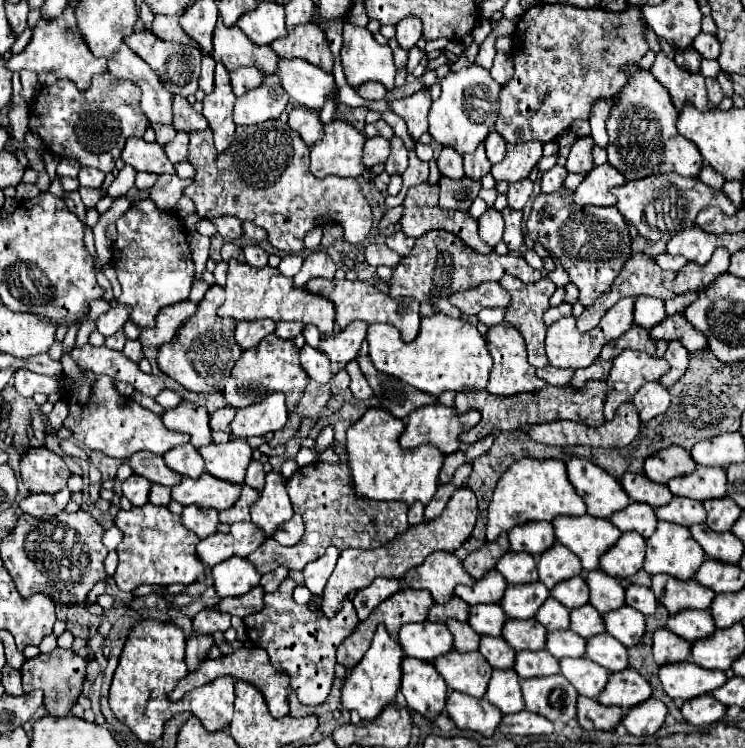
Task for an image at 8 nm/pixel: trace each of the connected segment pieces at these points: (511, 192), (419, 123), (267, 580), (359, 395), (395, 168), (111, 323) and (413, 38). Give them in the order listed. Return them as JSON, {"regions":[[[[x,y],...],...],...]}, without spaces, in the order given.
{"regions":[[[[524,179],[520,183],[512,183],[508,187],[508,193],[506,193],[508,207],[510,209],[522,209],[530,195],[532,195],[532,181],[530,179]]],[[[426,89],[406,97],[406,99],[398,99],[398,101],[388,101],[388,107],[392,113],[396,113],[398,117],[402,117],[408,125],[410,135],[414,137],[414,141],[420,139],[422,133],[428,131],[428,111],[430,111],[430,95]]],[[[278,567],[276,571],[272,571],[272,573],[268,573],[268,575],[262,575],[260,585],[262,585],[262,589],[264,589],[266,593],[274,593],[274,591],[278,589],[278,585],[280,585],[286,577],[288,577],[288,569],[286,569],[286,567]]],[[[356,359],[346,365],[346,371],[348,371],[350,379],[352,379],[352,383],[350,383],[352,395],[354,395],[356,399],[370,399],[370,397],[372,397],[372,389],[370,389],[370,385],[368,385],[366,377],[362,375],[362,371],[360,371]]],[[[394,137],[390,141],[390,145],[392,145],[392,153],[390,153],[388,161],[386,161],[386,171],[390,175],[402,175],[404,169],[408,167],[408,151],[406,151],[400,137]]],[[[114,303],[110,307],[110,311],[106,311],[104,315],[100,315],[96,319],[96,325],[98,325],[98,331],[104,335],[104,337],[110,337],[114,335],[118,329],[124,327],[124,323],[128,321],[130,317],[130,307],[124,307],[120,303]]],[[[406,17],[406,19],[402,19],[396,25],[396,41],[398,41],[398,45],[404,51],[412,49],[418,43],[420,37],[422,37],[422,23],[420,23],[420,19]]]]}

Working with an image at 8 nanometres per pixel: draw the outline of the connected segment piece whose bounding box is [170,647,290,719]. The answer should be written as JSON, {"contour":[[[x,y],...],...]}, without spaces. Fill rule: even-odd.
{"contour":[[[238,647],[232,655],[226,655],[222,659],[206,659],[204,661],[204,667],[200,667],[200,671],[196,671],[196,675],[188,673],[178,685],[176,689],[172,691],[170,699],[172,701],[180,701],[186,693],[190,693],[192,689],[196,687],[202,687],[218,677],[224,677],[224,675],[230,675],[234,679],[240,679],[240,681],[248,681],[250,685],[254,685],[262,695],[264,695],[264,701],[268,705],[268,711],[272,713],[272,717],[286,717],[288,715],[288,687],[290,687],[290,679],[288,675],[276,671],[268,659],[268,653],[264,649],[248,649],[248,647]]]}

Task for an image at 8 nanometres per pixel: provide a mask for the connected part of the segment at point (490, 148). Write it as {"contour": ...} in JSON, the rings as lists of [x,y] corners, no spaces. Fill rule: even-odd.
{"contour":[[[496,131],[488,135],[488,139],[484,141],[484,147],[486,147],[486,155],[490,163],[500,163],[508,151],[508,145],[504,143],[504,139],[500,139],[500,135],[496,135]]]}

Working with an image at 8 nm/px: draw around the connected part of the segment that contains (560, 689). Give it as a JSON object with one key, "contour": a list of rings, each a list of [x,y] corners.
{"contour":[[[562,675],[544,679],[520,679],[526,709],[550,721],[570,723],[576,719],[578,693]]]}

